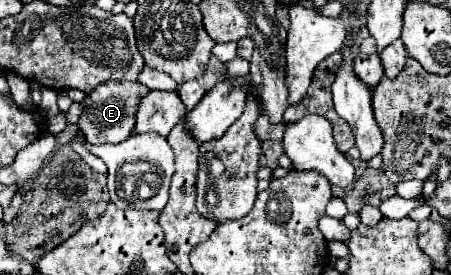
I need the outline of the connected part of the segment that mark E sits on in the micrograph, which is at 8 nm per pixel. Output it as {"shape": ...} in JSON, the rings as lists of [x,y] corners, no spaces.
{"shape":[[[107,81],[99,85],[91,95],[85,97],[85,113],[79,119],[79,129],[85,133],[87,141],[91,145],[101,145],[101,143],[121,143],[127,139],[133,131],[135,125],[135,109],[139,105],[139,99],[149,93],[145,85],[139,81]]]}

